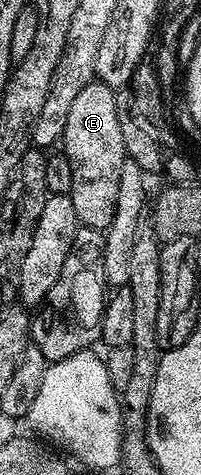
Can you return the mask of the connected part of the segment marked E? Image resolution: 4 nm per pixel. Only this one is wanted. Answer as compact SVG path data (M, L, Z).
M93 82L84 86L72 103L68 120L64 125L62 137L65 139L65 153L72 166L72 190L68 195L72 198L72 206L76 206L79 225L87 228L105 230L110 227L116 210L116 190L120 187L120 170L128 159L124 146L124 134L120 134L120 118L118 117L118 97L115 89L107 84Z

